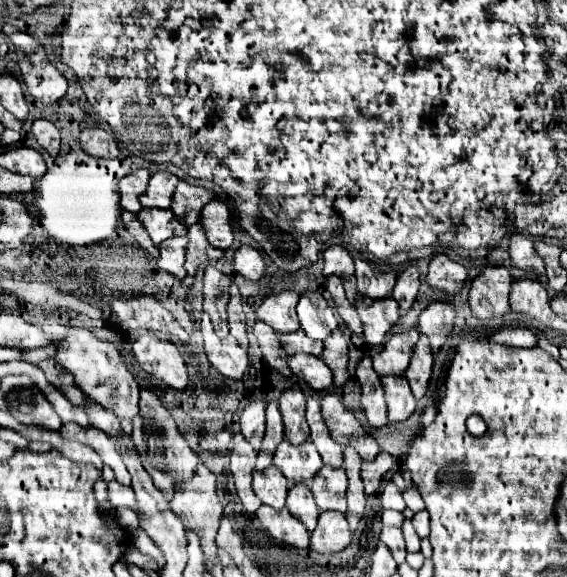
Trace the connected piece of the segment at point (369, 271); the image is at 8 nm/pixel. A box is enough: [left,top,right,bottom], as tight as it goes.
[354,259,396,299]

